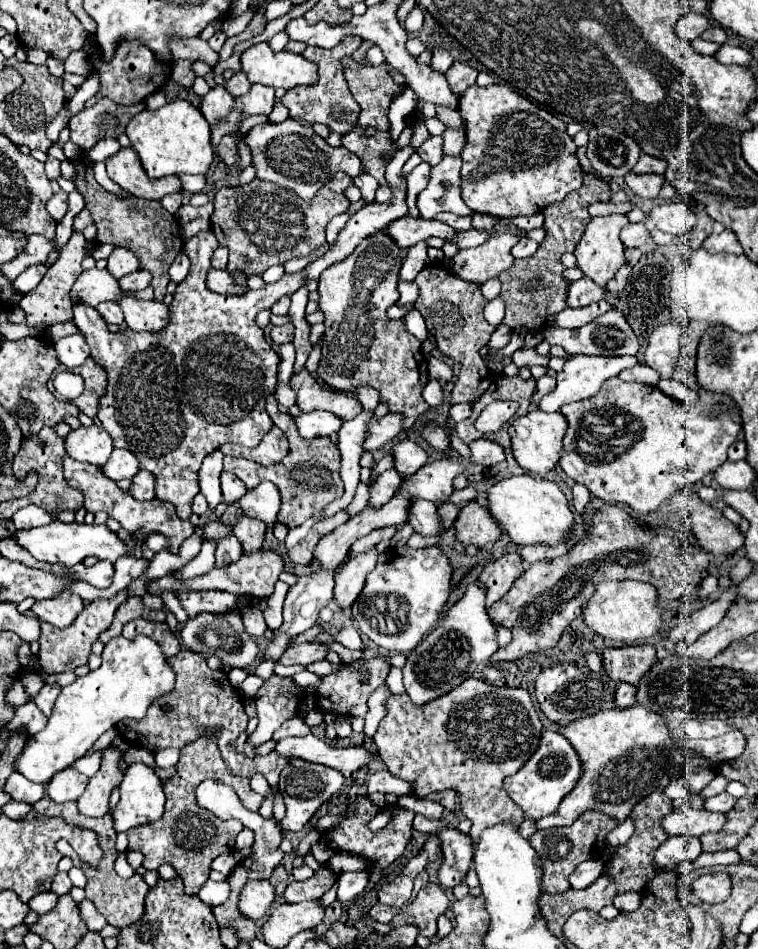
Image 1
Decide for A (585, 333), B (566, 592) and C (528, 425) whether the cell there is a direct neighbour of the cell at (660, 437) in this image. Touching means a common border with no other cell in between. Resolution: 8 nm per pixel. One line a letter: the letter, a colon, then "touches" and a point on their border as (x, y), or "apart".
A: apart
B: touches (630, 515)
C: touches (562, 437)

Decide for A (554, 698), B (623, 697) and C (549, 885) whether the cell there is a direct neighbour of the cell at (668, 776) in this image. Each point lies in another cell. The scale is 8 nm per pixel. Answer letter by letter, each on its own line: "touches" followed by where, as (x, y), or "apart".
A: touches (588, 716)
B: touches (625, 707)
C: touches (579, 816)

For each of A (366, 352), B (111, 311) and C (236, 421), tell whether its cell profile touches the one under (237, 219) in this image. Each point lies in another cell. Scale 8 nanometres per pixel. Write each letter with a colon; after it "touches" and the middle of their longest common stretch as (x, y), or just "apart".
A: apart
B: apart
C: touches (215, 237)

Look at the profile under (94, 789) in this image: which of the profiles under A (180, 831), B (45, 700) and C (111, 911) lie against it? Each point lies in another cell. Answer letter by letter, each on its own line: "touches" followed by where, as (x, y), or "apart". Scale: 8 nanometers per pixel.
A: apart
B: apart
C: touches (85, 815)

